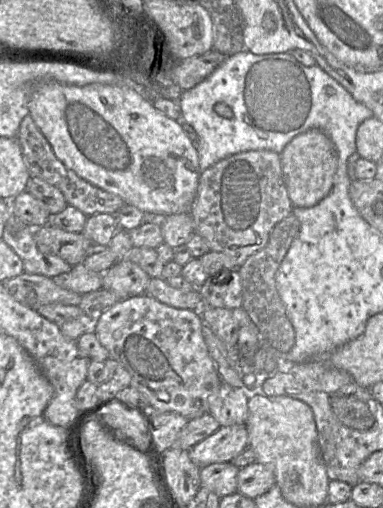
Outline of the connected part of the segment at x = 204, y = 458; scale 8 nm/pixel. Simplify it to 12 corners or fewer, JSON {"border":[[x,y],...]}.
{"border":[[246,424],[221,426],[189,450],[199,467],[248,447]]}

